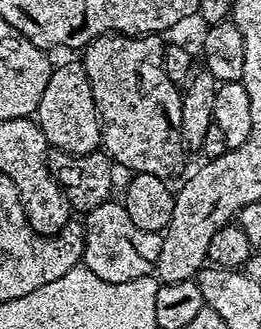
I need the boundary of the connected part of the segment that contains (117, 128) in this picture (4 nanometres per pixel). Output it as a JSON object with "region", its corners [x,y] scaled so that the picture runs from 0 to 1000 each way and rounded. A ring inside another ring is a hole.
{"region":[[[590,100],[579,106],[387,106],[372,119],[352,119],[341,128],[341,140],[322,146],[318,201],[333,234],[349,246],[349,283],[356,286],[356,304],[364,307],[364,331],[372,334],[372,353],[387,362],[387,432],[395,438],[395,456],[437,498],[460,502],[464,495],[479,508],[498,508],[498,523],[544,532],[548,526],[579,526],[594,538],[644,547],[648,532],[663,532],[693,505],[709,495],[709,459],[716,462],[716,438],[705,422],[693,419],[693,295],[697,280],[686,274],[682,255],[655,246],[655,234],[640,234],[632,219],[632,149],[636,134],[617,131],[621,109]]]}

